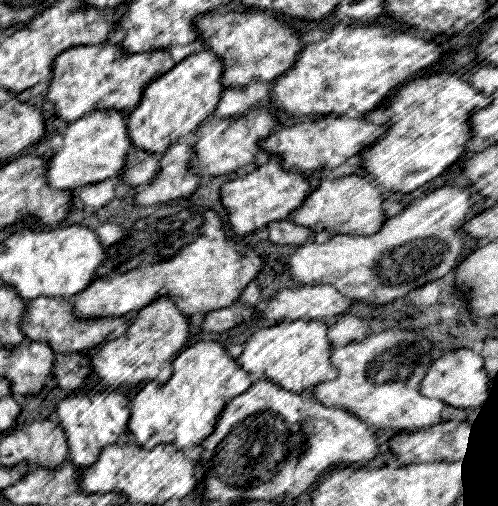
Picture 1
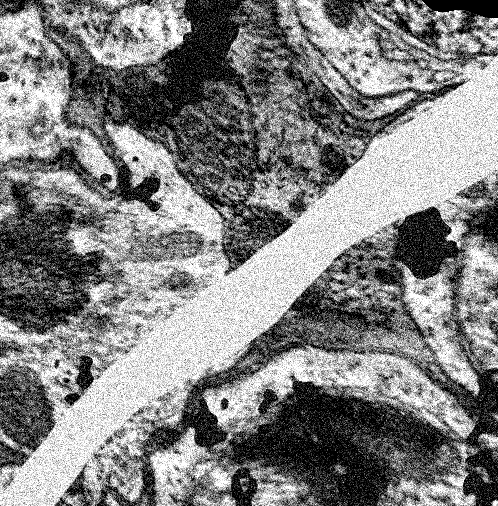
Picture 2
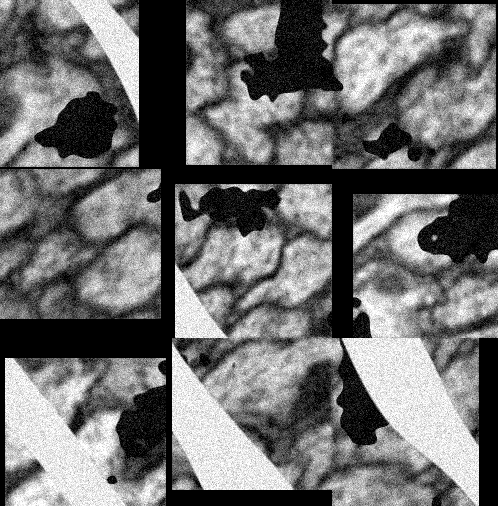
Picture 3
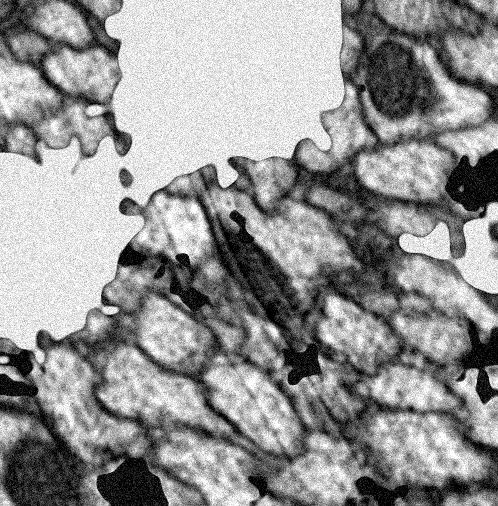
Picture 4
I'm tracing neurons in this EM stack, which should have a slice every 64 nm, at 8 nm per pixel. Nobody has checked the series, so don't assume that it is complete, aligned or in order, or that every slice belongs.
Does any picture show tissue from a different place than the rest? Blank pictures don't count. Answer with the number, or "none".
2

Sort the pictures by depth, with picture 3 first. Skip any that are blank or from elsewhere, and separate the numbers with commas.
3, 1, 4

